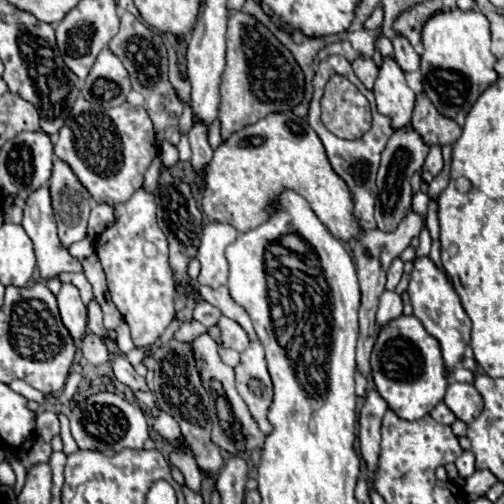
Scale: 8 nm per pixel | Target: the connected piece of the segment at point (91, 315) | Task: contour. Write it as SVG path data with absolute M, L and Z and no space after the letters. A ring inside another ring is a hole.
M94 298L88 304L88 328L90 328L90 332L94 332L98 336L102 336L106 332L104 324L102 324L102 308Z

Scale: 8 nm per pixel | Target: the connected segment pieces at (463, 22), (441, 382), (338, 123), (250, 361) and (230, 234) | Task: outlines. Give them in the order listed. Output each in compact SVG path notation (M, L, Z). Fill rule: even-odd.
M458 8L434 14L422 30L422 44L426 48L422 56L424 94L442 116L462 126L472 104L498 78L494 70L496 56L490 52L488 20L480 12L462 12Z
M400 316L380 328L370 356L372 378L378 394L386 400L388 408L404 420L418 420L430 412L440 424L452 424L456 416L442 402L448 384L448 372L444 368L440 344L430 336L416 316Z
M334 74L324 90L322 122L340 138L360 138L372 124L370 104L350 80Z
M250 342L242 352L242 364L236 368L236 388L250 408L262 432L272 432L268 408L272 404L272 380L266 368L264 348L260 342Z
M208 222L202 230L202 240L198 246L200 274L198 284L208 284L210 288L220 288L228 280L228 260L224 250L232 240L236 240L238 232L230 224Z

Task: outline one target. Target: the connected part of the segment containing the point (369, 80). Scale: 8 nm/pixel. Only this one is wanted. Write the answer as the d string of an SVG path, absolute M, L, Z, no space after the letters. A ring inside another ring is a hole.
M358 58L358 60L352 62L352 68L354 68L354 74L358 76L358 80L360 80L368 90L372 90L374 80L376 80L376 76L378 76L376 64L374 64L370 58Z

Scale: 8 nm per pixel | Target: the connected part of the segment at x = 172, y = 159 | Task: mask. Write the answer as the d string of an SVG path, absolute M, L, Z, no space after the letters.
M164 140L164 142L160 144L160 154L158 154L158 158L162 160L162 166L164 166L164 168L172 168L172 166L178 162L178 148L172 146L168 140Z

